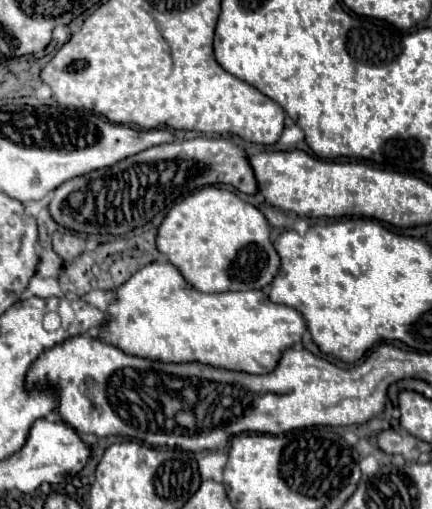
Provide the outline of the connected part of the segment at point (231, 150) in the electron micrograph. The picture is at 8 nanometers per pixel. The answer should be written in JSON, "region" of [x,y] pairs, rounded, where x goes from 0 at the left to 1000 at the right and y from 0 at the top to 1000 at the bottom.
{"region":[[[454,269],[403,277],[347,289],[264,328],[171,348],[120,379],[116,418],[130,438],[181,458],[287,462],[301,450],[352,434],[375,411],[421,391],[421,383],[481,363],[537,363],[569,383],[597,379],[597,360],[574,305],[532,273]]]}

